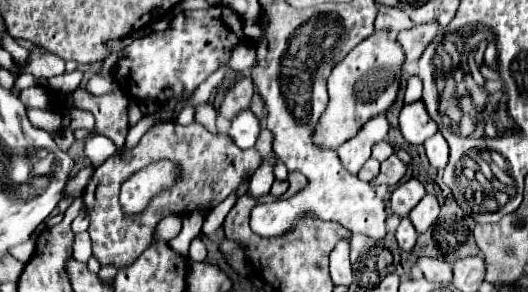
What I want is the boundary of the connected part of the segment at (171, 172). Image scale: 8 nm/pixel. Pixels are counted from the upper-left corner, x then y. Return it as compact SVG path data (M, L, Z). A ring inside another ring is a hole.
M171 161L153 163L139 173L135 173L123 187L121 187L121 205L127 213L139 213L145 209L145 203L151 201L157 193L171 187L177 181L177 167Z

